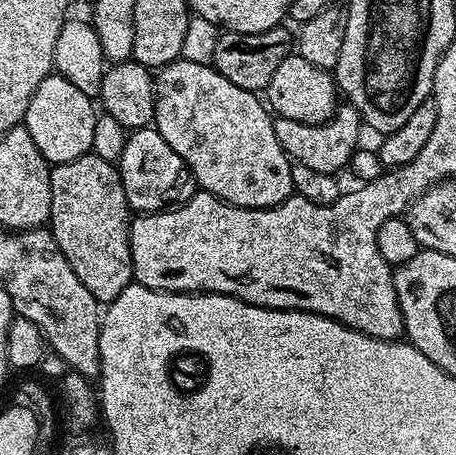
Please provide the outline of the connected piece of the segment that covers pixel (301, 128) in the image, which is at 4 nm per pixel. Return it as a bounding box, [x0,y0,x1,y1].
[273,102,363,176]

